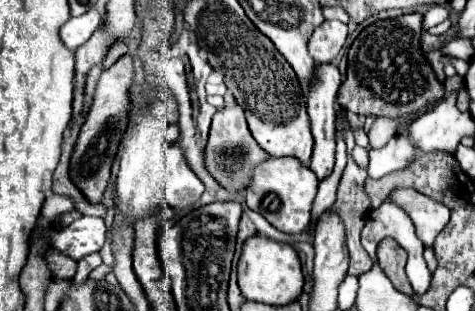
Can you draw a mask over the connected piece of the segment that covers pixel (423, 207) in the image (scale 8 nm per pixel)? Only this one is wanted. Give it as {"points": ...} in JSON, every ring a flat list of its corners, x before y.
{"points":[[410,188,394,190,390,196,412,218,416,226,416,234,424,242,424,246,432,246,434,238,438,236,438,232,446,226,450,218,450,208]]}

